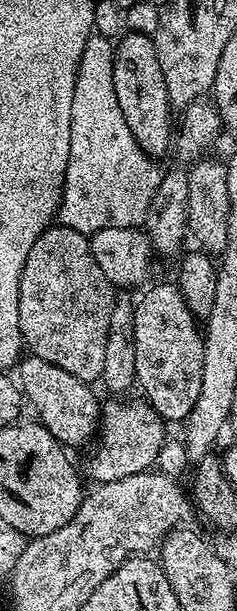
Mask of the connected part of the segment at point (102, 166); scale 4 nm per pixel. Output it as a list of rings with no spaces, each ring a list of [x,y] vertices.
[[[94,31],[83,47],[75,79],[70,117],[70,157],[64,173],[58,221],[84,236],[105,227],[132,229],[143,226],[164,172],[160,163],[147,157],[129,133],[114,92],[114,53],[113,40],[100,31]]]

